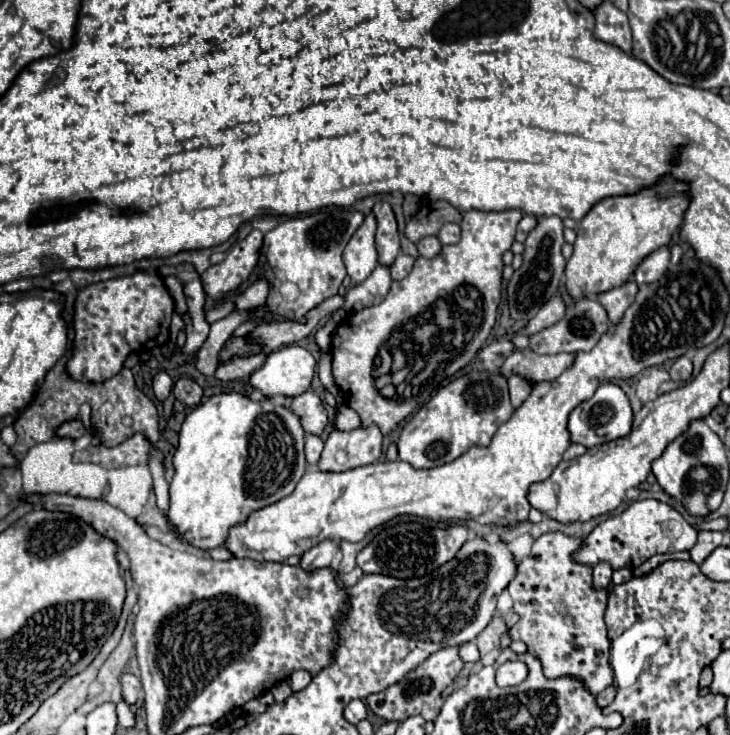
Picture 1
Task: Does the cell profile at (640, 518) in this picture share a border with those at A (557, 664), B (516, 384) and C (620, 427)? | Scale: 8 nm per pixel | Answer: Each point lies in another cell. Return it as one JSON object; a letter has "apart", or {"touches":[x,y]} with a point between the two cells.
{"A":{"touches":[579,562]},"B":"apart","C":"apart"}

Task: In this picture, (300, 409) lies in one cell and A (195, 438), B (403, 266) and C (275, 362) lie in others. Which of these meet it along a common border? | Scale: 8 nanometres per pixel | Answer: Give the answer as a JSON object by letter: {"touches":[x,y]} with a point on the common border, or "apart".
{"A":{"touches":[299,420]},"B":"apart","C":{"touches":[302,392]}}

